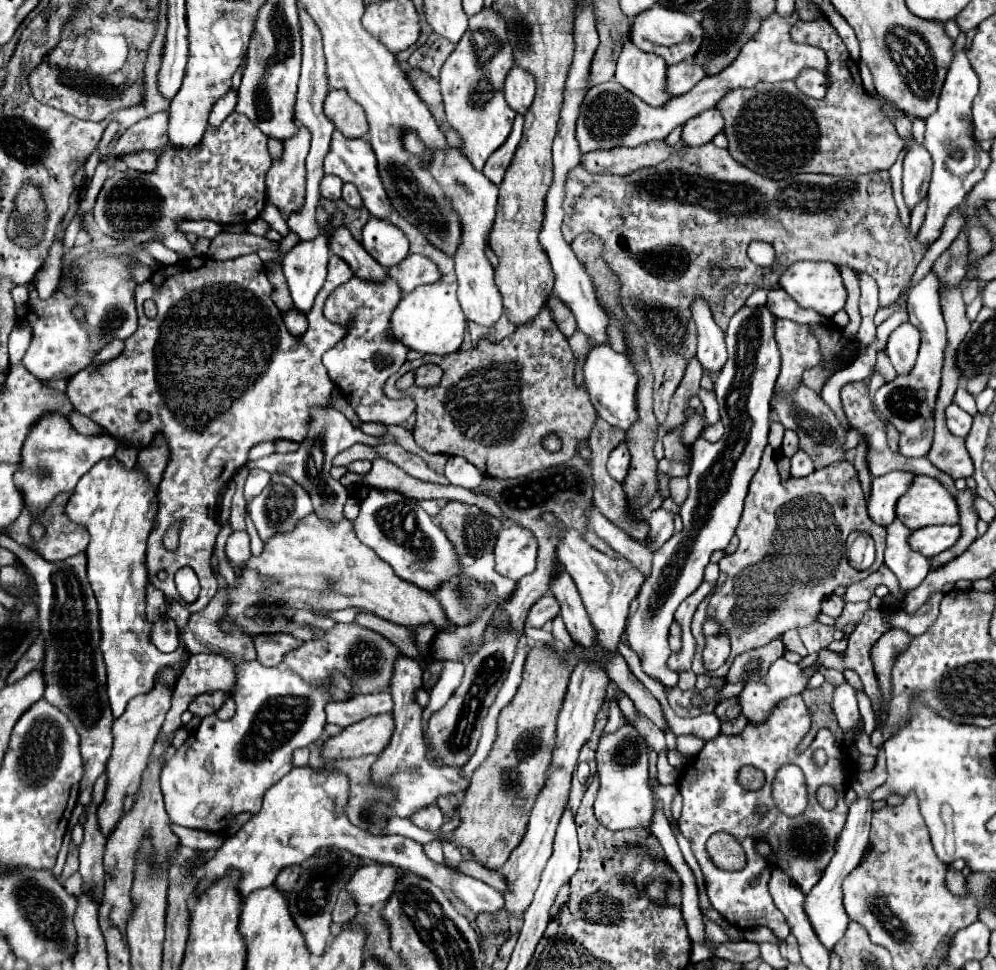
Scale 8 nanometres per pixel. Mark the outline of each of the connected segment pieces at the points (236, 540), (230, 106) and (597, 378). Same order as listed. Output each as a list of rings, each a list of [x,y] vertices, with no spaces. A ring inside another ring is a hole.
[[[234,531],[228,537],[228,545],[226,545],[226,555],[228,559],[234,563],[234,567],[242,569],[246,565],[246,561],[252,557],[250,555],[250,537],[244,531]]]
[[[228,91],[228,95],[224,95],[224,99],[216,101],[212,111],[210,111],[210,125],[212,127],[218,127],[232,111],[234,111],[234,105],[236,105],[236,91]]]
[[[608,343],[596,345],[586,355],[582,373],[584,373],[584,387],[590,395],[596,415],[600,419],[608,421],[610,425],[616,425],[626,431],[632,425],[632,421],[636,421],[636,417],[638,417],[636,415],[636,401],[634,401],[638,375],[634,375],[634,369],[632,369],[628,357],[622,353],[616,353]]]

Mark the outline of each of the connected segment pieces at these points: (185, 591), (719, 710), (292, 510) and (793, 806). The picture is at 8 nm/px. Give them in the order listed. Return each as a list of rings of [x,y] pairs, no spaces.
[[[182,567],[176,573],[176,589],[178,589],[180,597],[186,603],[194,603],[196,601],[198,593],[200,593],[200,583],[198,583],[198,577],[196,577],[192,567]]]
[[[736,697],[720,701],[720,703],[716,705],[714,713],[716,713],[716,717],[718,717],[720,721],[732,721],[732,719],[736,719],[736,717],[740,715],[740,707],[738,707],[738,703],[736,703]]]
[[[272,475],[270,483],[262,489],[262,493],[248,501],[248,515],[254,521],[256,531],[264,543],[272,535],[292,531],[296,527],[296,523],[310,513],[312,513],[312,503],[308,499],[308,493],[300,485],[292,483],[292,479],[288,479],[286,475]]]
[[[784,765],[776,771],[772,781],[772,799],[786,817],[798,817],[804,813],[808,805],[808,791],[804,775],[796,765]]]

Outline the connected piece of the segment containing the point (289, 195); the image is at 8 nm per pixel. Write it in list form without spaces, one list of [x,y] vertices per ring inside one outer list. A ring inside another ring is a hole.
[[[300,125],[296,135],[284,139],[284,151],[266,173],[266,199],[288,217],[304,203],[304,161],[310,149],[310,131]]]

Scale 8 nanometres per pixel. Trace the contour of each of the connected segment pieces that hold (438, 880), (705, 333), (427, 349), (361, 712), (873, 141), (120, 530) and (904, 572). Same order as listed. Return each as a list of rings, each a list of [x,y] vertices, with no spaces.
[[[310,767],[292,769],[280,783],[272,785],[266,795],[258,815],[254,815],[238,833],[228,837],[224,845],[214,853],[212,859],[204,863],[204,877],[196,885],[196,895],[204,893],[212,883],[226,877],[230,871],[240,871],[238,893],[246,899],[252,891],[270,887],[278,873],[290,865],[300,865],[304,859],[312,857],[322,847],[340,847],[358,857],[370,857],[378,863],[388,863],[404,871],[422,875],[436,883],[440,889],[450,889],[456,897],[470,907],[474,913],[488,911],[496,913],[504,907],[502,895],[490,885],[468,877],[446,865],[438,865],[424,853],[422,845],[402,837],[402,835],[382,835],[370,837],[364,829],[354,827],[344,813],[344,803],[348,799],[348,781],[346,775],[338,771],[314,771]]]
[[[696,295],[692,299],[690,311],[698,329],[698,359],[710,373],[720,373],[720,367],[724,367],[724,359],[728,357],[724,333],[714,323],[710,307],[702,295]]]
[[[456,283],[420,285],[412,293],[402,295],[398,307],[392,313],[390,325],[394,339],[404,343],[408,349],[420,353],[434,353],[434,355],[448,355],[456,351],[462,343],[462,335],[466,327],[466,317],[456,299]]]
[[[370,693],[370,695],[352,697],[348,701],[330,701],[326,705],[326,717],[328,723],[334,723],[338,727],[348,727],[370,715],[392,713],[392,707],[394,701],[390,693]]]
[[[796,21],[792,25],[792,41],[796,43],[810,43],[818,45],[828,55],[828,69],[830,69],[830,89],[826,97],[814,99],[804,95],[794,81],[778,81],[778,83],[758,83],[750,89],[732,89],[728,91],[716,105],[722,113],[726,125],[724,135],[728,137],[728,151],[734,161],[742,163],[744,167],[770,177],[770,179],[784,179],[798,173],[828,173],[828,175],[858,175],[876,169],[890,169],[900,151],[902,139],[896,135],[896,129],[880,115],[880,109],[868,99],[866,89],[858,77],[858,65],[852,61],[844,41],[840,39],[838,31],[826,21]]]
[[[116,457],[102,459],[86,475],[80,477],[68,505],[66,505],[66,515],[74,521],[80,523],[88,529],[90,533],[90,545],[86,549],[88,557],[88,581],[92,585],[92,591],[98,599],[100,607],[100,629],[102,629],[102,641],[100,649],[104,653],[104,663],[108,671],[108,697],[110,697],[110,707],[114,717],[122,715],[126,701],[146,695],[154,689],[154,677],[156,671],[168,663],[176,663],[180,657],[188,655],[184,643],[178,645],[176,651],[172,653],[162,653],[156,649],[156,645],[150,641],[150,629],[152,623],[146,617],[146,571],[144,571],[144,555],[146,555],[146,539],[154,527],[158,511],[158,487],[152,485],[150,477],[146,471],[140,467],[126,469]]]
[[[898,519],[892,525],[888,525],[886,531],[888,539],[886,539],[884,563],[898,577],[900,593],[906,595],[924,581],[924,575],[928,575],[928,559],[908,547],[908,535],[912,531],[904,527]]]

